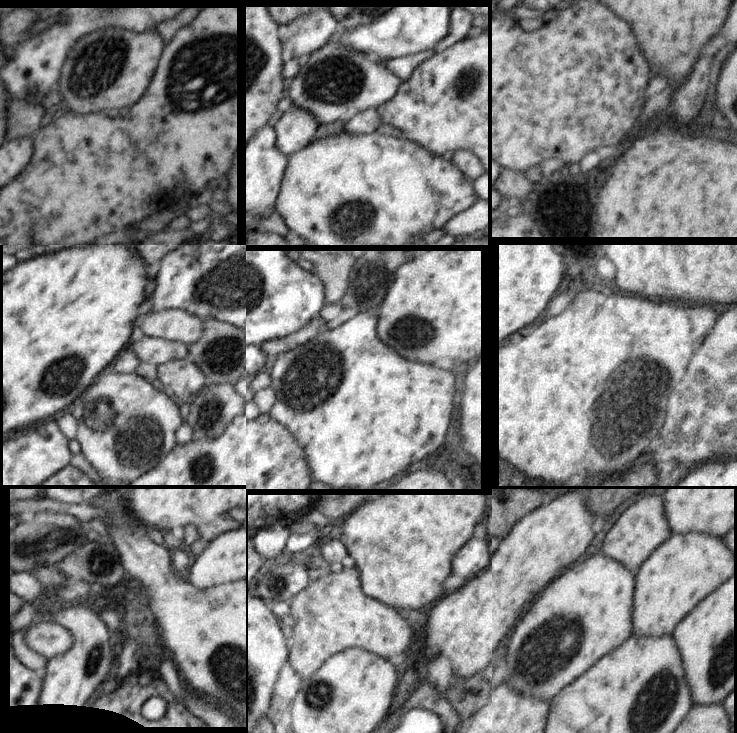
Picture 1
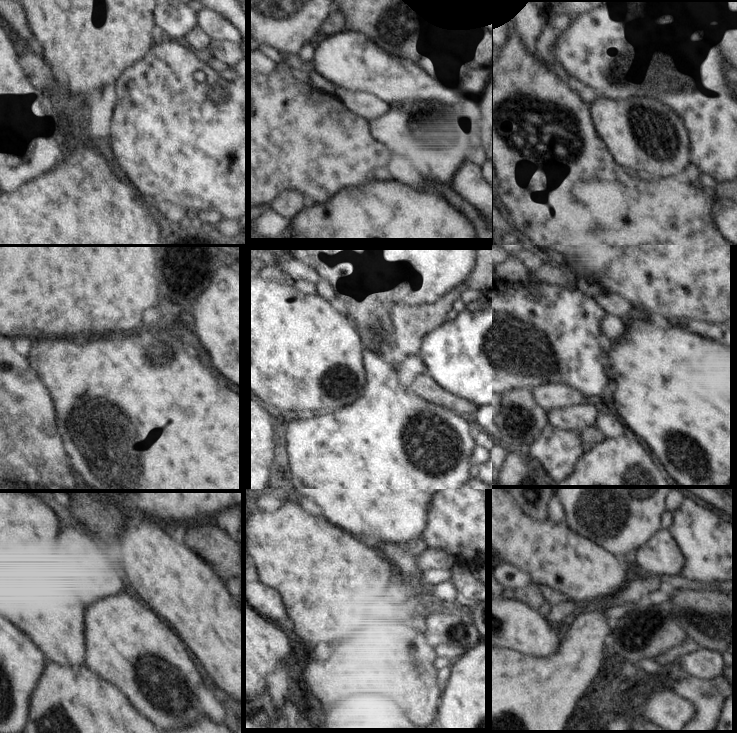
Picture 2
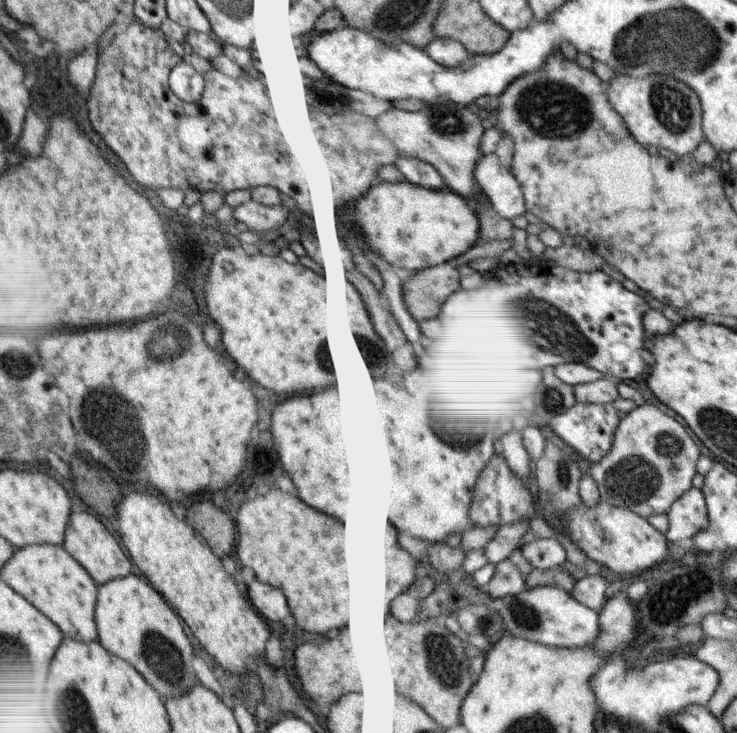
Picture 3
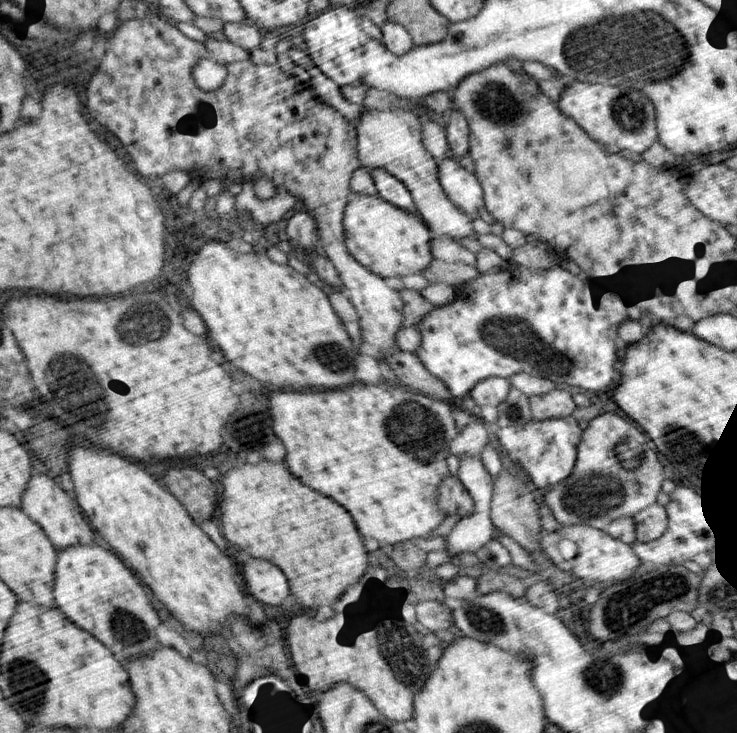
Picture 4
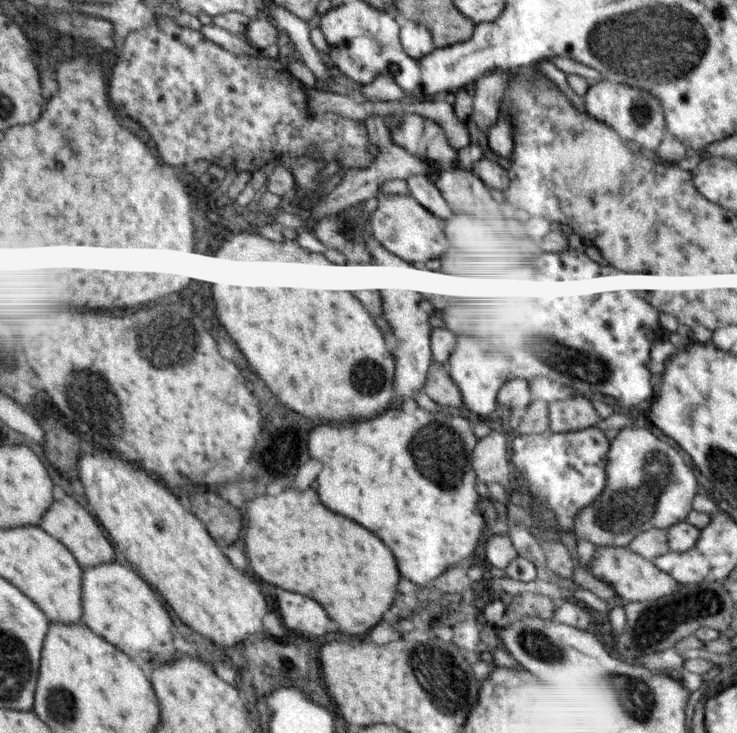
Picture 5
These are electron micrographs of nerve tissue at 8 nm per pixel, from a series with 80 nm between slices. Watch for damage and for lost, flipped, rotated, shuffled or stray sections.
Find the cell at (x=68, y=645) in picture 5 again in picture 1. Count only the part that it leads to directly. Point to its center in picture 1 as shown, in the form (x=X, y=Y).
(x=638, y=694)

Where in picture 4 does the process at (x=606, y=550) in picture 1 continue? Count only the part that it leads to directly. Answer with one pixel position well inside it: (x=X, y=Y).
(x=44, y=501)

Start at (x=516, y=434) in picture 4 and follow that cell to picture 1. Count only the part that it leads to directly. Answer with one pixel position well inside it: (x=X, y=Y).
(x=181, y=380)

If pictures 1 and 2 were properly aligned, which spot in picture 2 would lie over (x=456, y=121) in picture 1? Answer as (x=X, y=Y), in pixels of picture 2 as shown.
(x=303, y=157)

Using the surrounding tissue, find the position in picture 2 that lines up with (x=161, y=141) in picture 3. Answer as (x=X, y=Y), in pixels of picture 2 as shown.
(x=183, y=152)

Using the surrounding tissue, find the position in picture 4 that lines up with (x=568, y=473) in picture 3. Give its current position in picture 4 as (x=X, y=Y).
(x=523, y=485)

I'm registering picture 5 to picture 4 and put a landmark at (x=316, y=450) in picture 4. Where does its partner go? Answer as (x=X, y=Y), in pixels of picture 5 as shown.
(x=344, y=482)

